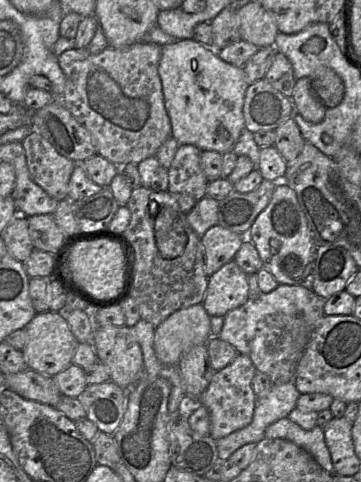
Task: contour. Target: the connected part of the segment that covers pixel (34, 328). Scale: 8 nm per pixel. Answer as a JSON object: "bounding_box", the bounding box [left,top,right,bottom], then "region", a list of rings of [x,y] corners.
{"bounding_box":[22,312,79,376],"region":[[[64,312],[37,313],[24,327],[24,330],[26,331],[26,343],[22,352],[29,369],[47,376],[54,376],[73,363],[72,359],[79,342],[74,337]]]}

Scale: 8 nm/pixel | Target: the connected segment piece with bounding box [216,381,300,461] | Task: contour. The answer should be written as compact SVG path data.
M294 381L281 385L272 384L269 392L256 400L251 423L216 440L219 461L227 461L238 448L248 443L258 443L265 438L266 428L287 417L296 407L299 396Z

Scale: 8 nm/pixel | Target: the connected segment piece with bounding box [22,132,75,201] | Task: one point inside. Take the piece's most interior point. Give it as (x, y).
(50, 170)

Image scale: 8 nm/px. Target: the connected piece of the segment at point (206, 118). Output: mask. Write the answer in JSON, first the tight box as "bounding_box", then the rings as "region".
{"bounding_box":[158,38,249,154],"region":[[[192,38],[162,46],[158,73],[172,136],[178,143],[221,154],[232,151],[245,128],[243,105],[249,85],[243,68],[223,61],[212,47]]]}

